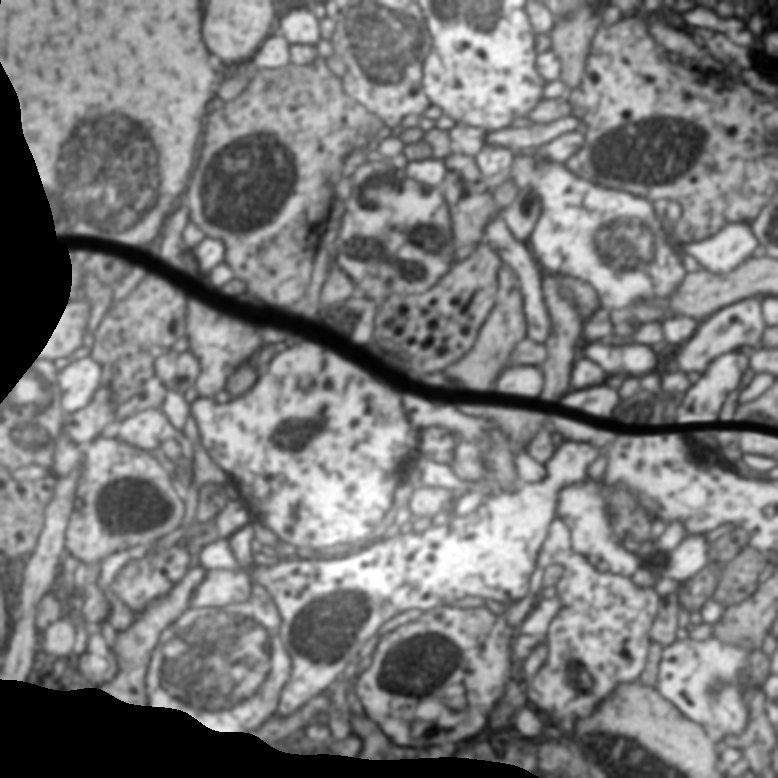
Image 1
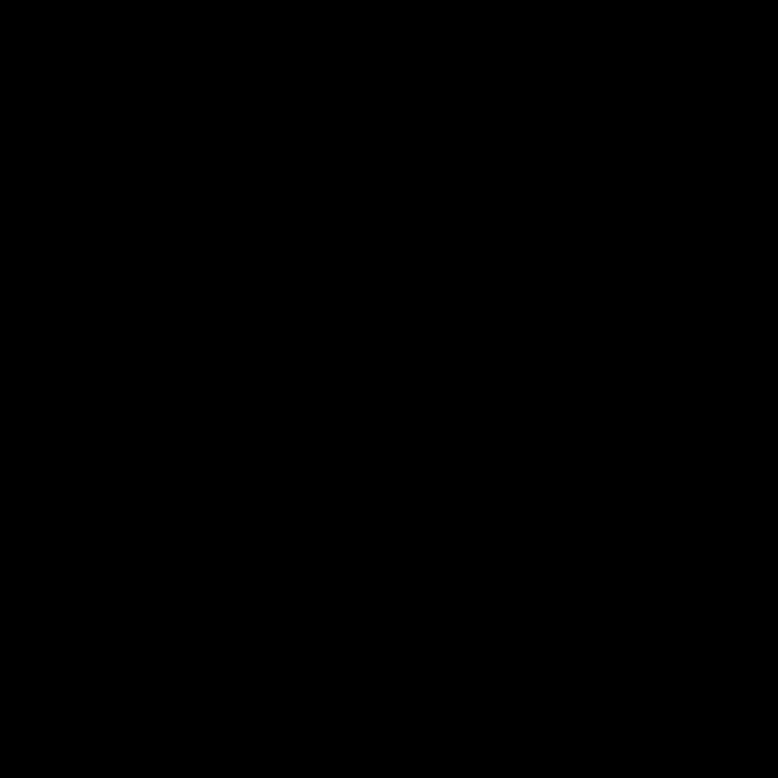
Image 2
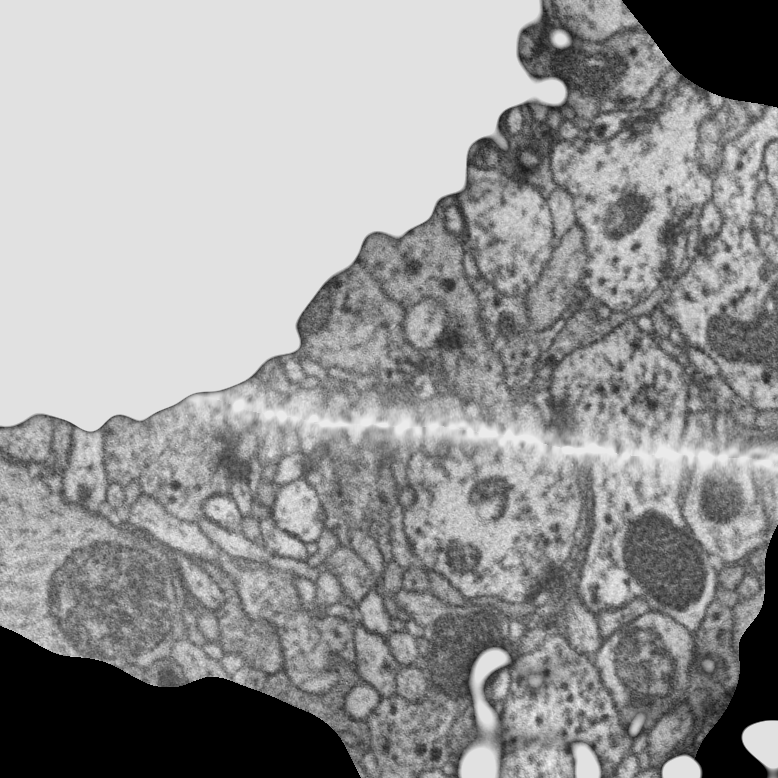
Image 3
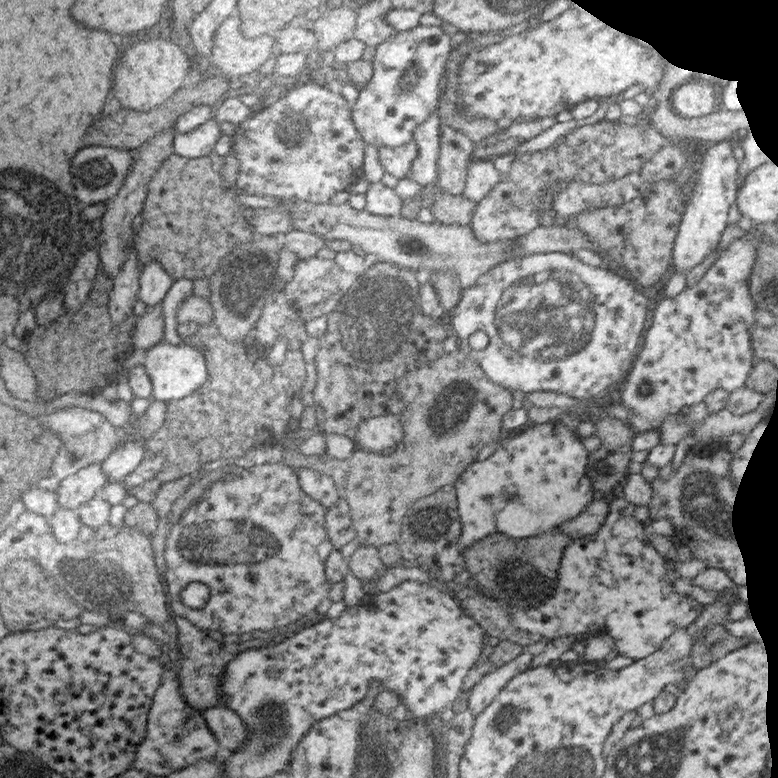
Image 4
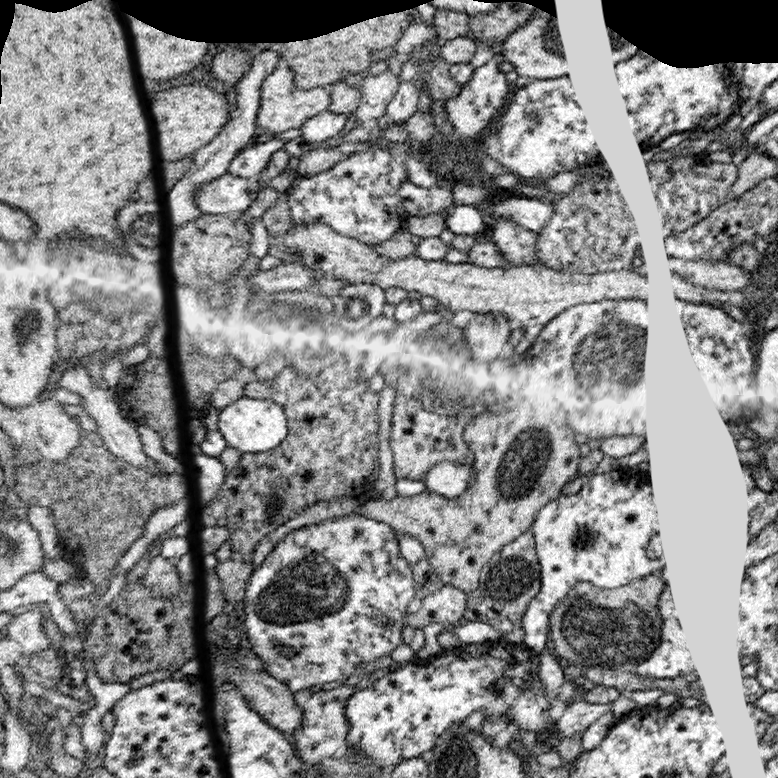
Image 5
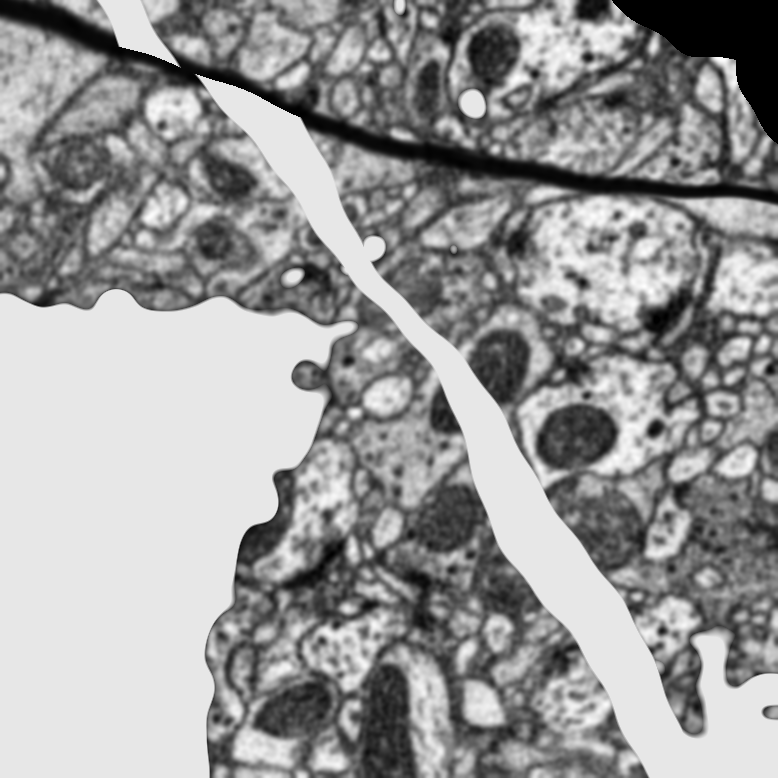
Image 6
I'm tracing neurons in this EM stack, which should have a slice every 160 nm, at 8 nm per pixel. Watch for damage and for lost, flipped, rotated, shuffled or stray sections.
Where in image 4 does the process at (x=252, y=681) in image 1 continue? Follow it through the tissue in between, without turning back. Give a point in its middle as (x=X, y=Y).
(x=178, y=737)

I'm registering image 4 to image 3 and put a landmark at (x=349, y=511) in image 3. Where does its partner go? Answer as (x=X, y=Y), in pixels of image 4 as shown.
(x=191, y=421)

